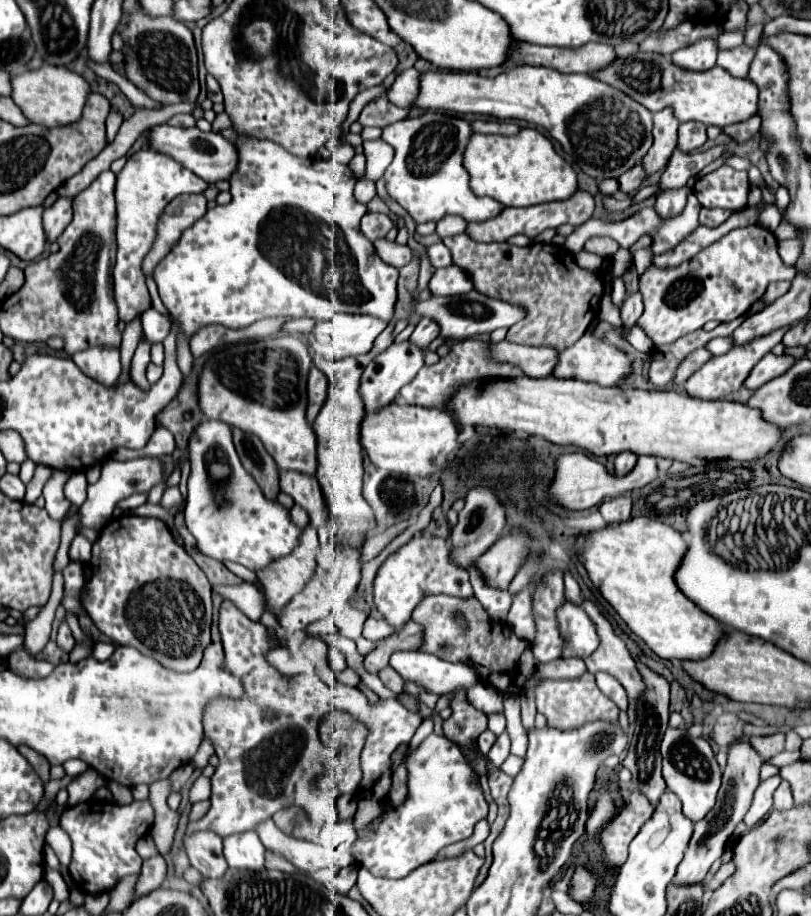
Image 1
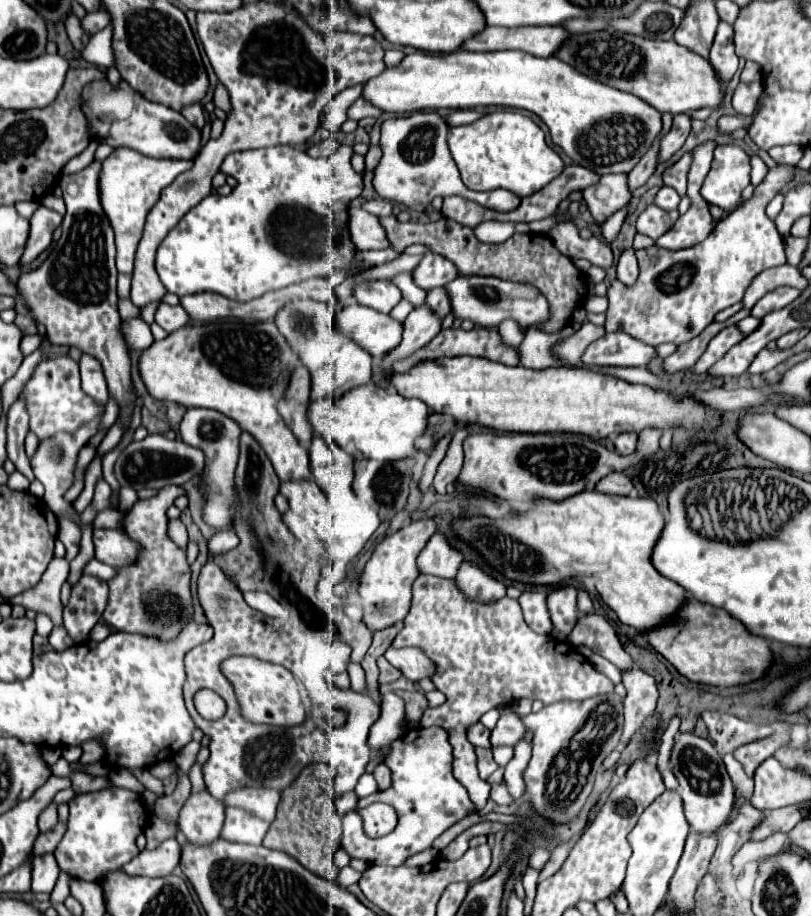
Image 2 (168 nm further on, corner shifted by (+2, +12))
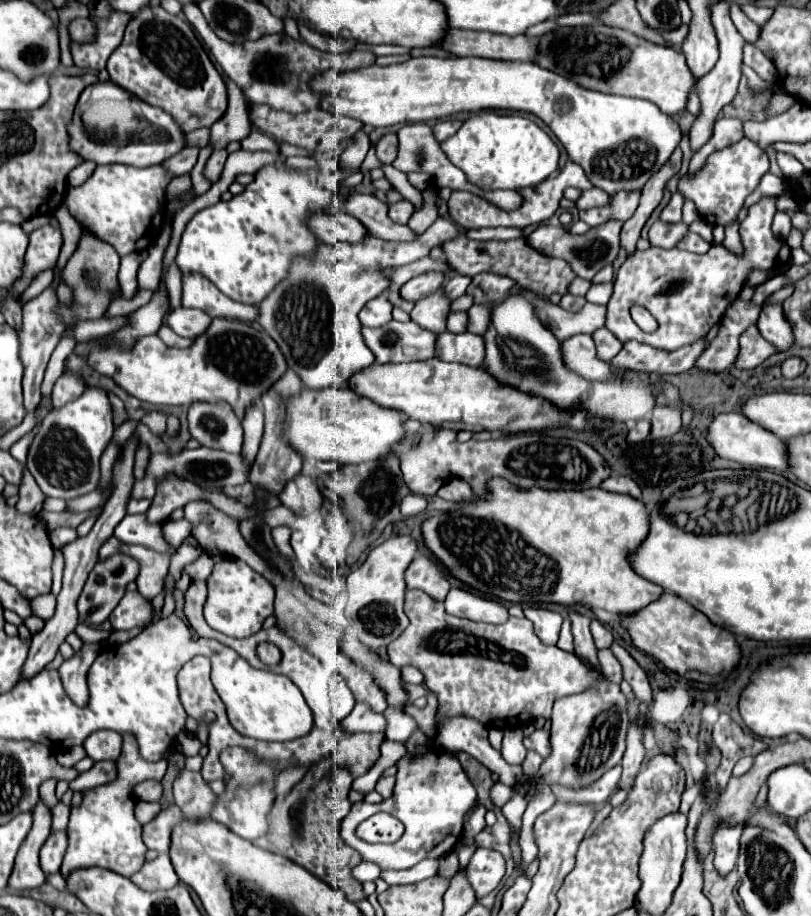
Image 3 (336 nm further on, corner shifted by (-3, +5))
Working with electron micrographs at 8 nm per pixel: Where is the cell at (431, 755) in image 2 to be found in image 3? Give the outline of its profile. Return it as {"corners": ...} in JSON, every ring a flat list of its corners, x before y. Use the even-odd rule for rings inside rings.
{"corners":[[432,749,422,757,404,755,398,763,396,787,392,797,382,803,354,803,346,819,342,821,342,837,354,847,364,861,374,861,380,869,410,869,422,859,442,857,452,851,452,847,462,837,464,815,476,805,476,789,460,767,458,759,450,753],[376,813,388,813,402,821,404,835,392,845,370,845,356,835,356,827]]}

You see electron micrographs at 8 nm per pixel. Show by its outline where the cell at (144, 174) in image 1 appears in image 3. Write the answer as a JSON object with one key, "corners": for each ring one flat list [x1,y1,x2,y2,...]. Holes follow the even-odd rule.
{"corners":[[100,165,94,169,94,173,90,175,88,181,84,181,80,187,70,187,68,195,66,195,66,207,70,211,70,215,78,221,78,225,84,231,92,231,92,235,96,235,98,239,104,239,106,243,110,243,118,255,128,255,134,249,138,249,140,245,150,245,152,235,156,235,162,227,162,213,164,213,164,205,166,205,166,185,172,181,170,175,166,175,166,171,160,165,154,167,128,167,128,165]]}

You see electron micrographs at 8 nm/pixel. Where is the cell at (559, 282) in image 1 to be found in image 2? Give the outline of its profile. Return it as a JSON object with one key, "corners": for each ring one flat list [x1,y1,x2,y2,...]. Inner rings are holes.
{"corners":[[381,218,381,224,387,232,387,238,395,252,405,252,411,244,425,244,431,248,431,252,437,252,451,260,461,274,475,274,475,276,495,276,501,280,515,280,515,282,527,282,541,290,541,294,549,302,549,318,543,324,535,324,537,330,543,330,547,334,555,334,571,324,573,310,581,308,581,302,587,298,587,276,575,268,573,260,561,254,553,240,547,234,513,234,509,240,501,244,483,244,475,238,473,230,467,226,461,226,455,220,443,218,439,222,429,224,413,224,413,222,399,222,397,218]]}

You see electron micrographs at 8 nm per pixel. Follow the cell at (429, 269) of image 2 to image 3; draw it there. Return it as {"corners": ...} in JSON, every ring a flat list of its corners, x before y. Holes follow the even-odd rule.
{"corners":[[424,273,424,275,418,275,418,277,410,279,408,283,404,283,404,287,400,287,400,299,418,301,424,295,436,291,442,283,444,283,444,275,440,275,440,273]]}

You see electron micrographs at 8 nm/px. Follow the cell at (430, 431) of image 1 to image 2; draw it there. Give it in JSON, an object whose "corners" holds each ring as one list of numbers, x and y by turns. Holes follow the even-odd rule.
{"corners":[[369,382,365,386,353,388,345,392,339,400,317,400,309,404,309,422,313,426,313,432,319,432,327,442,333,442,341,448,347,448,347,444,353,444,359,452,363,452,367,458,373,460,403,460,417,452,415,440,427,432,431,410,427,404,423,404,417,398,403,398,399,392,391,388,381,388,375,382]]}

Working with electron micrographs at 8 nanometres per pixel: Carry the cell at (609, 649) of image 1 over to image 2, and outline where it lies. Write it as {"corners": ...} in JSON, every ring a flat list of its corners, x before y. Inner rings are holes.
{"corners":[[637,666,623,670,623,686,627,690,627,696,623,700,625,728,623,728,621,742,627,744,629,738,633,736,633,732,643,726,647,716,655,714,655,704,657,704,659,694,657,694,655,678]]}

